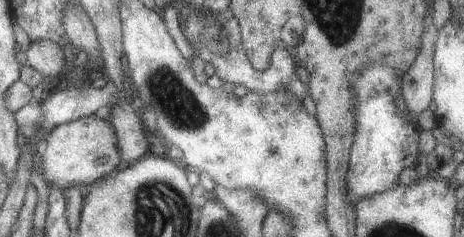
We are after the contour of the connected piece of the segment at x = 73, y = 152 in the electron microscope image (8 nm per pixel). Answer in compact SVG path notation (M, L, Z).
M101 114L62 123L49 134L48 144L43 145L41 168L44 180L61 189L80 184L91 185L123 166L117 130L110 118Z

